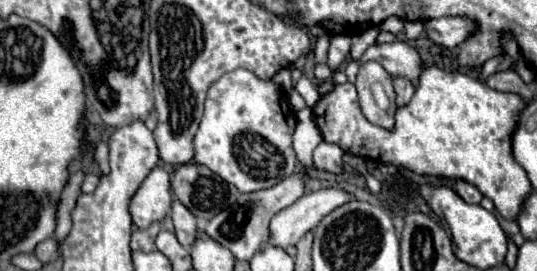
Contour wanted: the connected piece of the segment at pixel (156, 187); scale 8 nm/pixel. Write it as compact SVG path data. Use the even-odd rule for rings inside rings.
M155 166L131 198L131 218L139 228L149 228L153 222L163 220L171 208L171 182L169 174Z

